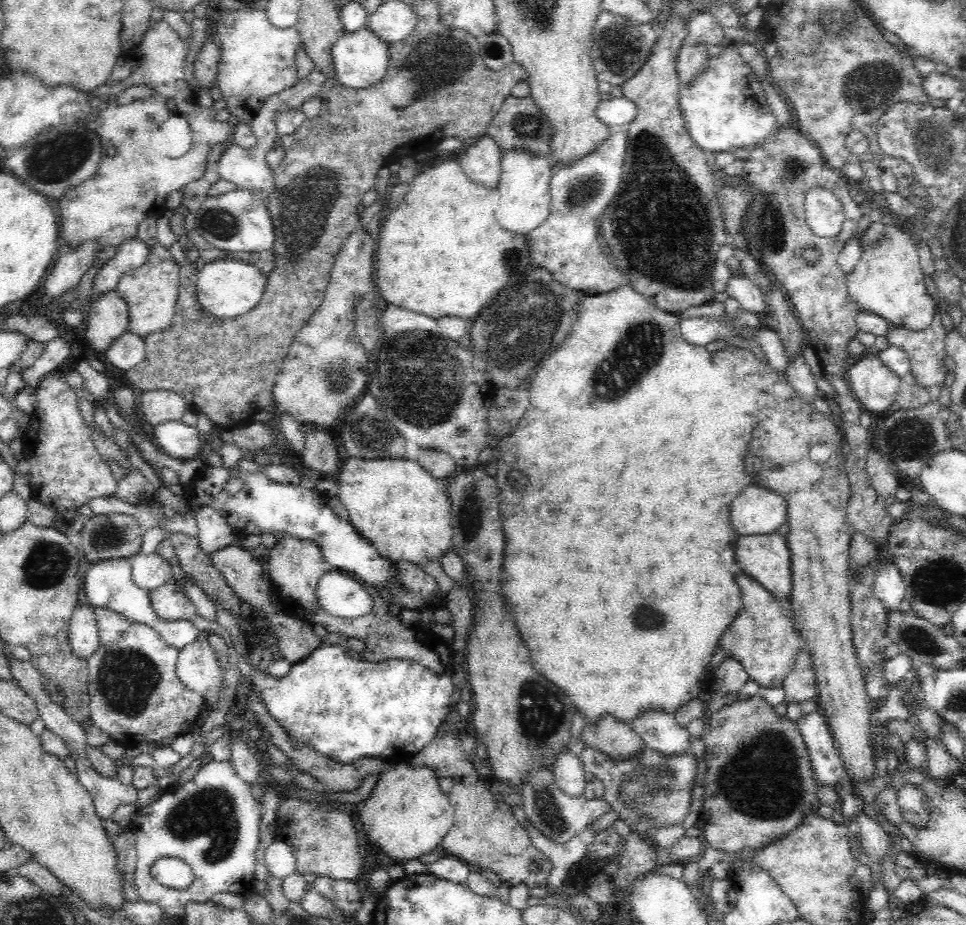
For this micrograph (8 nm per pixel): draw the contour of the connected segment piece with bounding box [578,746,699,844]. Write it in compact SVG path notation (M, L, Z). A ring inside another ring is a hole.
M644 746L638 755L630 759L612 759L598 749L584 747L578 758L583 770L592 773L604 784L603 799L617 818L625 822L631 830L643 819L652 823L651 828L640 833L647 842L654 844L654 836L662 828L680 828L688 816L694 780L699 768L697 756L692 752L664 755Z

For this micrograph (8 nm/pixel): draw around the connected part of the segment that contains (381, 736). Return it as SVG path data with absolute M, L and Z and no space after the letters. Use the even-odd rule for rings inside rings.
M322 644L318 646L318 648L312 650L304 660L292 664L286 676L282 676L282 678L278 679L272 678L261 670L254 671L247 654L238 655L237 664L244 680L251 680L251 682L255 684L255 692L260 694L260 700L266 706L268 715L274 718L290 737L298 740L300 743L308 745L309 748L312 748L315 752L328 756L330 759L340 763L351 764L361 759L383 759L394 766L399 763L406 763L410 756L420 753L424 748L428 748L428 744L438 736L438 732L440 732L440 728L443 726L444 722L446 722L452 708L453 683L452 679L450 679L450 674L436 674L420 663L406 659L388 659L382 662L370 662L368 660L358 661L351 656L348 648L340 647L340 645Z

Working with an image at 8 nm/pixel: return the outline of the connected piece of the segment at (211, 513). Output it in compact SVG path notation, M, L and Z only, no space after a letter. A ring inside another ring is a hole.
M205 505L194 509L193 515L197 526L197 539L200 548L206 554L212 554L220 548L236 543L237 537L228 521L216 509Z

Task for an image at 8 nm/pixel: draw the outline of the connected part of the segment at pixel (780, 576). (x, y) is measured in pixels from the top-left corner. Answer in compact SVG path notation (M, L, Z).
M778 533L769 535L754 535L754 536L741 536L737 539L738 544L735 546L736 552L734 552L736 569L742 570L745 574L758 581L772 596L778 600L784 608L790 608L788 601L791 600L792 592L792 559L791 552L788 548L786 536Z

